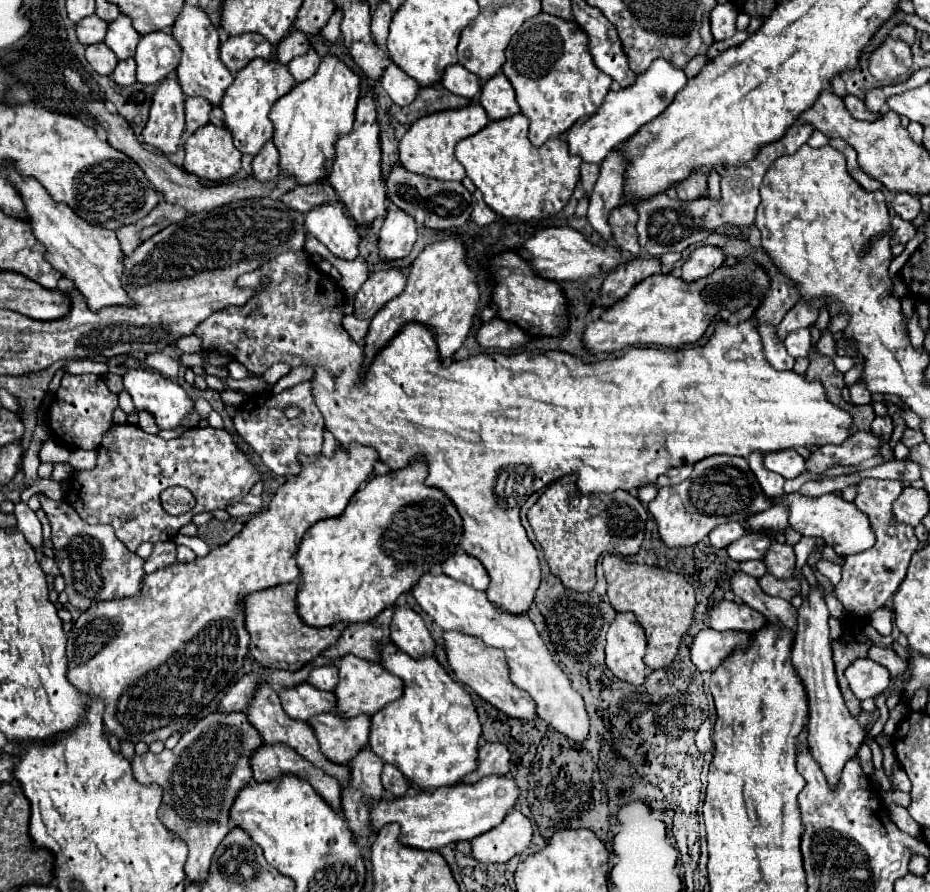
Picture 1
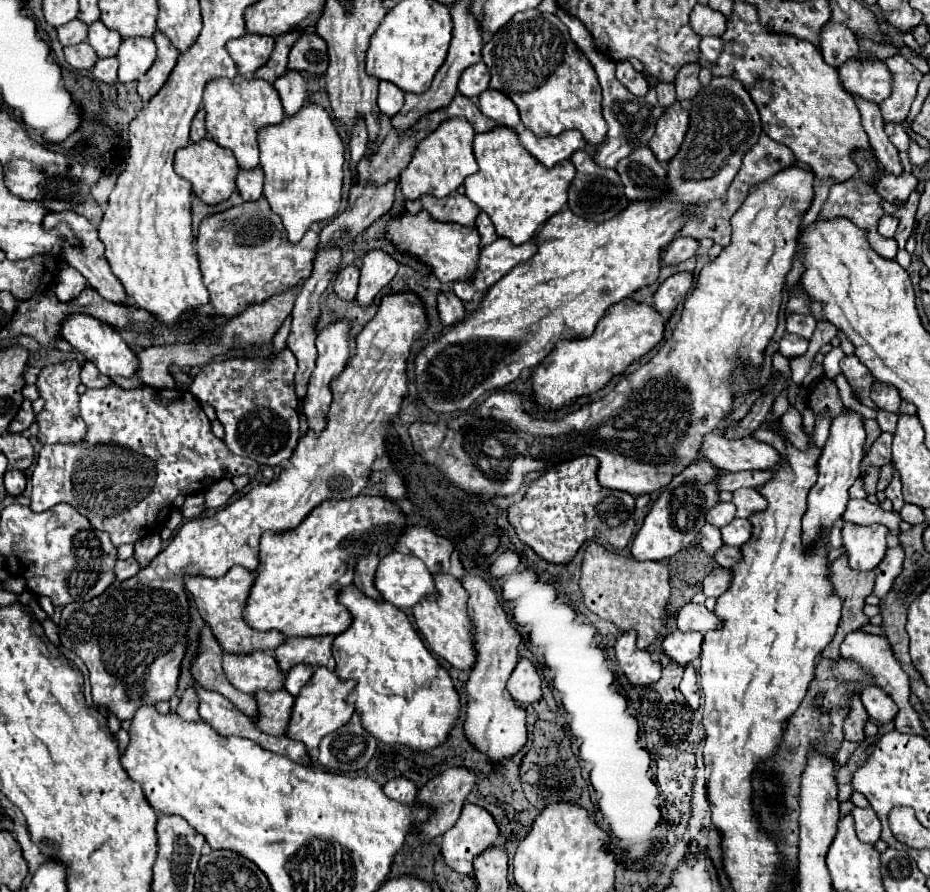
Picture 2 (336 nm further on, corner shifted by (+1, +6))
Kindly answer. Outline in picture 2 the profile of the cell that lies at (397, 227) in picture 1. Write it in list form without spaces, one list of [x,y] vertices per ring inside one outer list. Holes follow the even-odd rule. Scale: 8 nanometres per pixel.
[[[371,250],[363,258],[363,266],[361,266],[361,278],[357,290],[359,306],[369,306],[373,298],[393,280],[397,268],[399,264],[389,254],[381,250]]]

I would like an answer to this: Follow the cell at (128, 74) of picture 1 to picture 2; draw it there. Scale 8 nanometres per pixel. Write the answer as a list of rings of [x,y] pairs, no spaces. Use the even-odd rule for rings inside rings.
[[[101,58],[93,66],[93,76],[105,84],[117,82],[117,58]]]

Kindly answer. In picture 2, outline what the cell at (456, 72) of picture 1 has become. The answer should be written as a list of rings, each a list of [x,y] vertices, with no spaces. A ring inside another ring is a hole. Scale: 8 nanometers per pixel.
[[[485,62],[469,66],[459,78],[459,92],[467,98],[477,98],[485,88],[489,88],[489,70]]]

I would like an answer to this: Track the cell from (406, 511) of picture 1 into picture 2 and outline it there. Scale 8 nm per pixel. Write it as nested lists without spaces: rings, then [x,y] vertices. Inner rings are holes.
[[[355,496],[349,500],[327,500],[311,510],[311,514],[295,528],[287,532],[265,532],[261,536],[259,566],[255,570],[255,582],[247,604],[243,608],[243,618],[247,626],[269,632],[277,630],[283,636],[325,636],[341,634],[351,624],[351,614],[343,604],[337,602],[339,590],[353,582],[353,572],[357,558],[363,554],[385,556],[393,552],[393,544],[407,526],[401,510],[387,498],[381,496]]]

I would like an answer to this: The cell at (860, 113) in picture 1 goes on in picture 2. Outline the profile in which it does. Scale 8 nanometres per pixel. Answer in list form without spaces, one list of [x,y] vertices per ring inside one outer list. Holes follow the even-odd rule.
[[[885,124],[885,132],[887,132],[889,140],[897,146],[899,152],[909,150],[909,134],[907,134],[903,124]]]

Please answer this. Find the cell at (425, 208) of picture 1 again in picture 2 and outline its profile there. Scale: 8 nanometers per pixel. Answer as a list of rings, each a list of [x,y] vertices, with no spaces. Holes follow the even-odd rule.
[[[451,192],[447,198],[423,196],[421,204],[433,218],[441,222],[457,222],[461,226],[475,226],[479,214],[479,208],[459,192]]]

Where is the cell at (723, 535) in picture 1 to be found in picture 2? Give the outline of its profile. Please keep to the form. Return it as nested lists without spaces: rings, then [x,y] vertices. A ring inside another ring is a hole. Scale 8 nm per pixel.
[[[719,502],[717,506],[713,506],[713,510],[709,510],[709,514],[705,514],[705,520],[717,528],[723,528],[733,518],[735,518],[733,502]]]

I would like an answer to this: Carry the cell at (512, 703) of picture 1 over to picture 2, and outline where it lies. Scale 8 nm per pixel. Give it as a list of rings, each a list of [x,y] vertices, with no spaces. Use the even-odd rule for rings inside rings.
[[[433,574],[437,594],[423,598],[415,608],[413,616],[417,622],[419,632],[429,642],[431,650],[445,658],[451,666],[469,672],[475,664],[475,650],[473,650],[473,622],[467,616],[467,600],[469,594],[461,586],[461,582],[451,574]]]

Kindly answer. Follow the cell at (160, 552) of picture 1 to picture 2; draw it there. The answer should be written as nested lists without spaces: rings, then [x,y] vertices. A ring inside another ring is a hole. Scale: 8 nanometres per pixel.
[[[135,558],[117,560],[117,564],[115,564],[115,578],[117,578],[117,580],[129,580],[129,578],[135,576],[137,572],[139,572],[139,564],[135,562]]]

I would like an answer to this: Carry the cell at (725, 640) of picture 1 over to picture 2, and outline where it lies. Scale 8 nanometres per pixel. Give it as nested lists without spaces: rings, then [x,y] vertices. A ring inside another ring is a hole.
[[[673,630],[661,640],[661,650],[677,664],[689,664],[701,654],[703,636],[699,632],[681,632]]]

